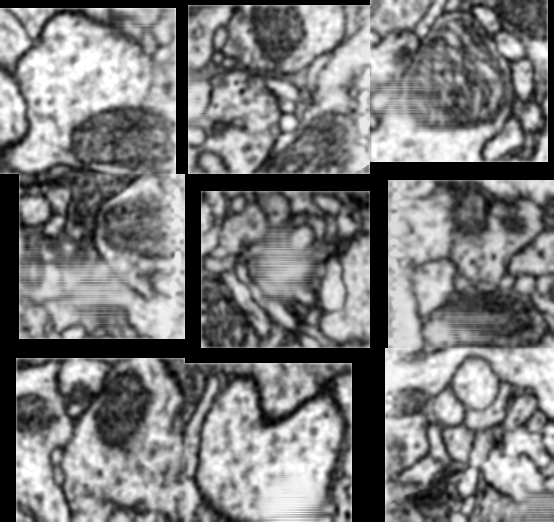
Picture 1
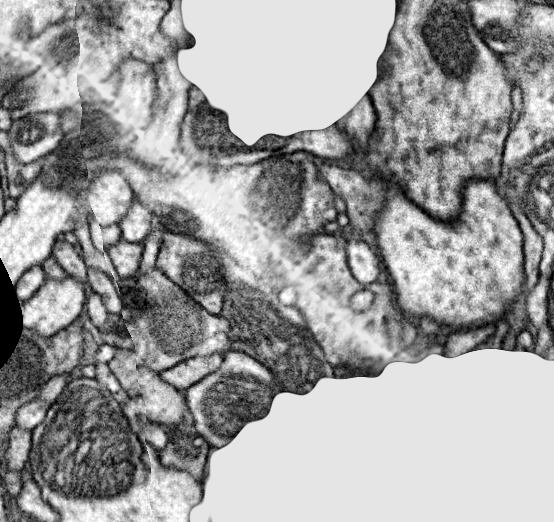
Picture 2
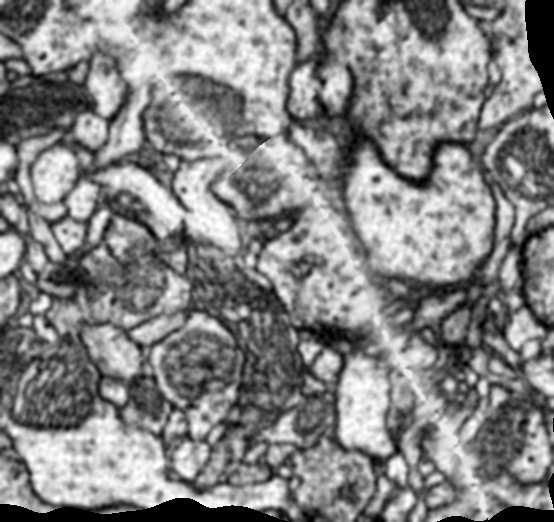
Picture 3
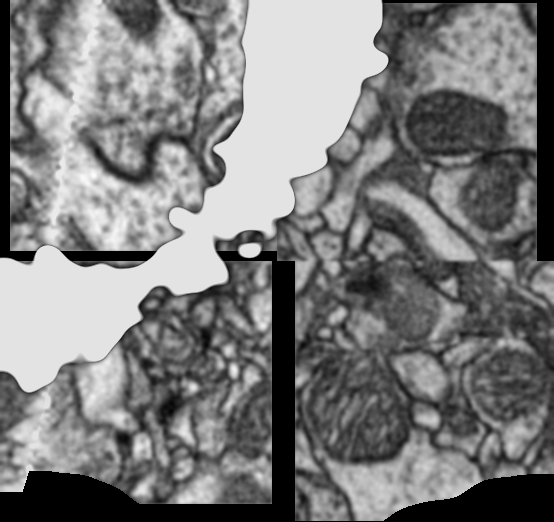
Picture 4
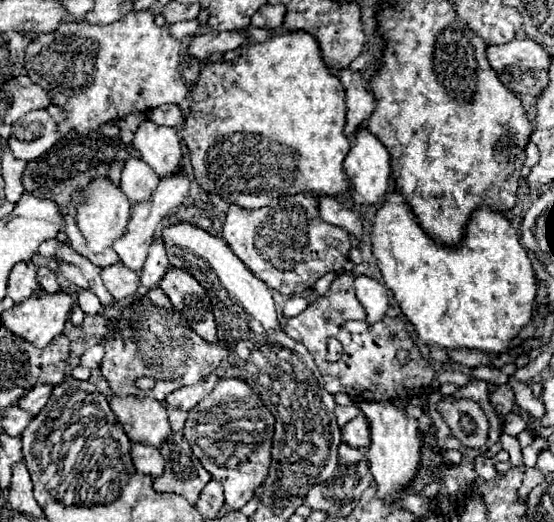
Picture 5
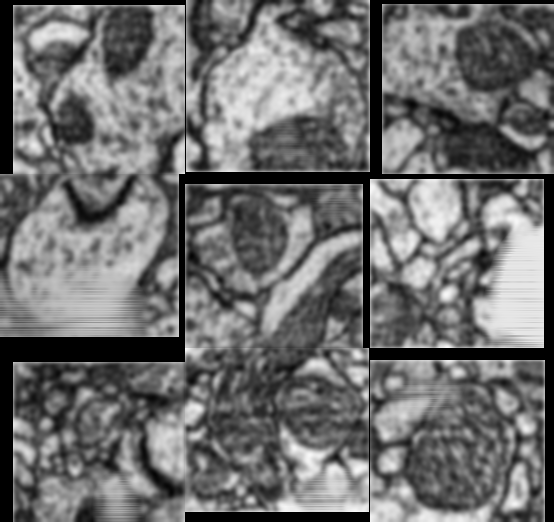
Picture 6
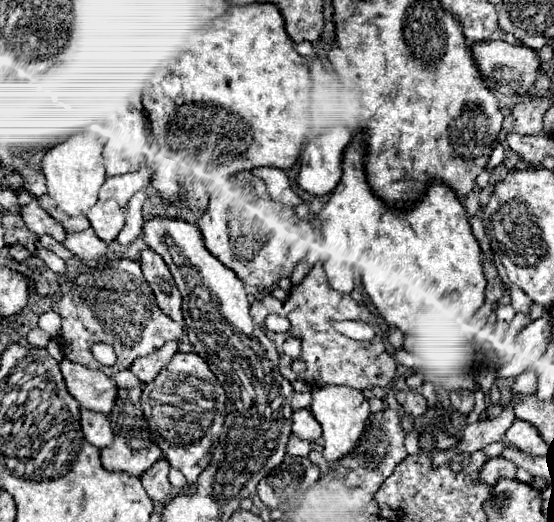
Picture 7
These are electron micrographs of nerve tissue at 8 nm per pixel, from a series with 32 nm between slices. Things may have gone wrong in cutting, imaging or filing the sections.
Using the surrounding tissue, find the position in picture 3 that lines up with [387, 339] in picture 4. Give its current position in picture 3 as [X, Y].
[109, 310]

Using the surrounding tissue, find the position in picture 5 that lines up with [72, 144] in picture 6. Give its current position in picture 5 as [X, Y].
[509, 167]

